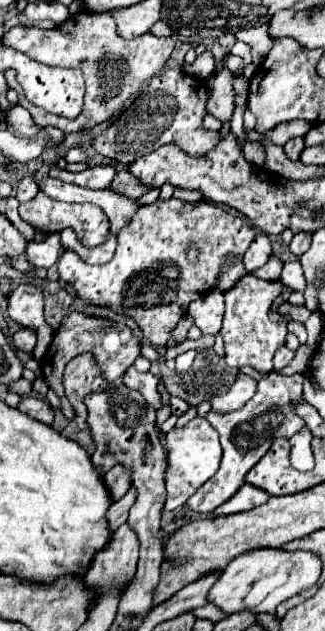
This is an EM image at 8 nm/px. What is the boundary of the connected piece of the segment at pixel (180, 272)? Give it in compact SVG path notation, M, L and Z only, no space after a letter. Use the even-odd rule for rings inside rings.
M171 197L167 201L157 199L155 203L141 207L133 215L133 221L125 227L125 239L119 239L117 251L109 263L89 265L83 259L77 259L77 253L65 249L63 255L59 257L57 267L59 267L59 277L71 283L83 301L91 305L107 305L111 311L119 315L133 317L135 323L141 327L143 335L151 343L165 345L169 341L169 331L187 313L187 305L195 299L205 297L211 291L225 255L233 253L237 257L243 257L243 253L247 251L253 239L255 239L255 229L239 215L229 213L221 209L219 205L211 205L205 201L187 203L187 201ZM189 243L197 243L197 247L201 249L201 255L195 265L187 263L187 257L185 257L185 247Z

